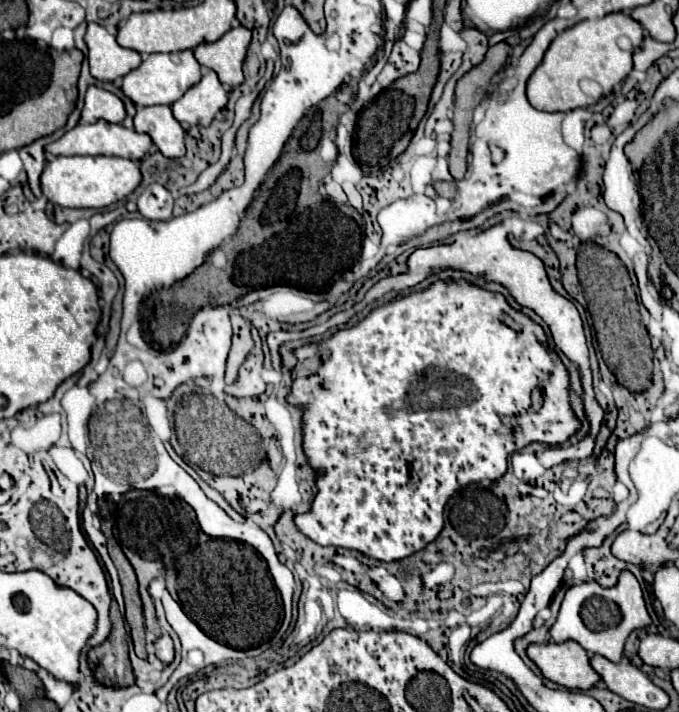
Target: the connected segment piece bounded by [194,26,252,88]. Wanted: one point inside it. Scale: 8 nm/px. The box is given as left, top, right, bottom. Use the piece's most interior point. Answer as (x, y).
(225, 56)

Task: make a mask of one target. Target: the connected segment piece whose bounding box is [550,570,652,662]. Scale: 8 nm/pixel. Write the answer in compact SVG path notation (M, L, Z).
M624 570L618 578L618 584L612 588L602 588L598 582L582 582L572 586L562 600L558 618L550 628L550 636L558 644L574 640L590 654L600 654L610 662L620 662L628 634L650 624L652 620L646 612L642 588L634 574Z

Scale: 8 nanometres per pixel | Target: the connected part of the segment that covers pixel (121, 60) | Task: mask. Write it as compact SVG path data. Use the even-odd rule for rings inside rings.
M90 22L84 40L90 52L90 74L100 82L114 82L138 68L142 62L142 56L136 50L122 48L100 24Z

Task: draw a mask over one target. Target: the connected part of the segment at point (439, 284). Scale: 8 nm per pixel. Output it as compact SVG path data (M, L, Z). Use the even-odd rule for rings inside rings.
M440 278L440 280L432 282L426 290L412 290L408 294L400 294L398 298L392 298L388 304L374 308L356 326L342 328L322 342L312 342L312 344L296 348L294 356L296 356L298 364L294 366L294 382L286 396L286 402L296 406L302 412L302 450L308 460L308 466L316 472L314 484L318 488L310 510L304 514L296 514L294 524L304 536L308 536L310 540L314 540L320 546L338 546L338 548L358 550L358 552L362 552L370 558L382 560L382 562L402 560L410 554L426 548L430 542L434 542L444 526L444 506L462 484L478 482L484 478L498 480L506 474L506 468L508 468L506 460L512 452L518 452L520 448L524 448L532 442L542 442L542 444L550 444L550 446L562 444L582 428L582 422L576 418L576 414L570 406L570 372L564 366L564 362L560 360L560 356L554 350L550 350L548 338L546 338L542 326L536 324L526 314L514 310L500 292L482 290L480 286L476 286L464 278L460 278L460 280ZM470 384L476 388L476 400L472 400L472 404L468 404L468 394L472 394Z

